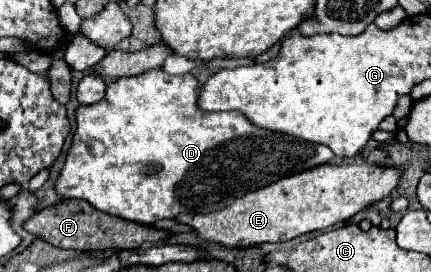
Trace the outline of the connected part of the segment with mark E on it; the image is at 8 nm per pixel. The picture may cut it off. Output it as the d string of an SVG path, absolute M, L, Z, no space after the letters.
M321 164L295 176L287 176L261 190L237 198L231 206L211 214L183 214L177 220L195 228L203 240L225 246L249 246L263 242L285 242L301 234L323 230L349 220L353 214L387 198L401 180L399 168L381 164Z

